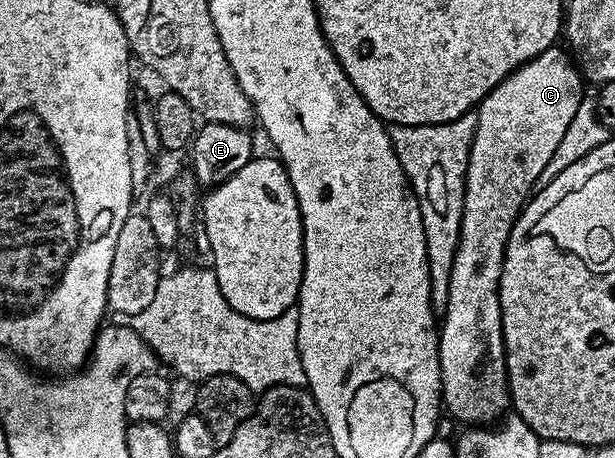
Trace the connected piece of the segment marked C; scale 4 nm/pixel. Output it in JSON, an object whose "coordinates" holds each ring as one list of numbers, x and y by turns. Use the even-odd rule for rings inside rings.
{"coordinates":[[559,48,541,51,541,55,514,69,477,106,476,133,464,179,460,239,449,275,447,310,439,329,441,401,446,412,448,409,471,427,498,422,511,405,499,302,505,247,515,220,536,188,537,175,545,171,545,163,557,151,577,107,585,100,584,78,571,53]]}

